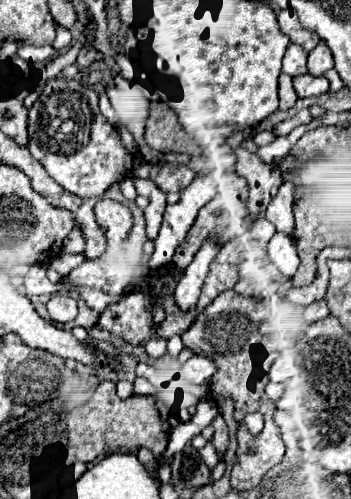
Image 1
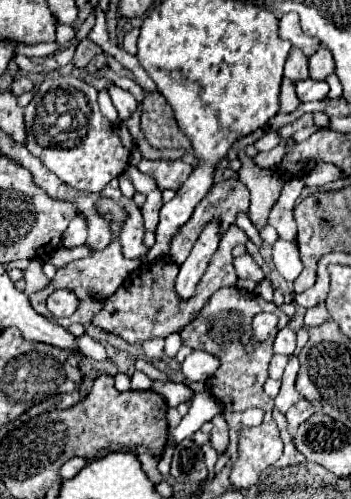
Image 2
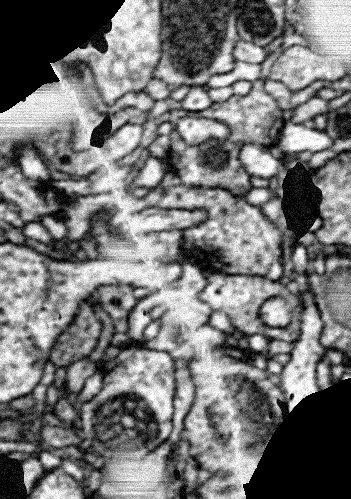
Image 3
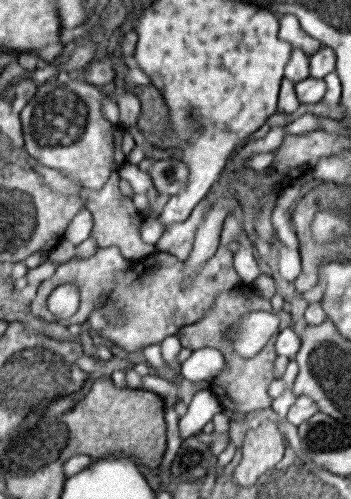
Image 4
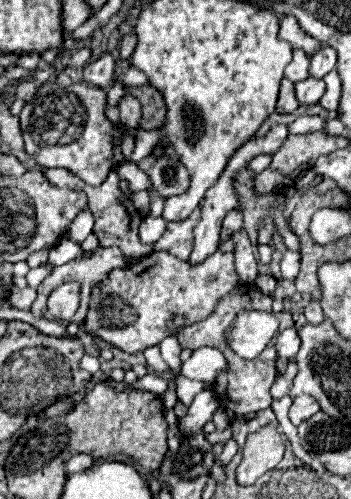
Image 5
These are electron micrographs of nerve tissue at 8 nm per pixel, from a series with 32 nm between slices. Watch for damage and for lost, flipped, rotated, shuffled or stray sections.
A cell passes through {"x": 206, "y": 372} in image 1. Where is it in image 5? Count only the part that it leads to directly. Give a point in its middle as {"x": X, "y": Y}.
{"x": 207, "y": 364}

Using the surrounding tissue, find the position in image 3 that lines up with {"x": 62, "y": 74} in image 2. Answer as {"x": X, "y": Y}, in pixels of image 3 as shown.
{"x": 86, "y": 444}

